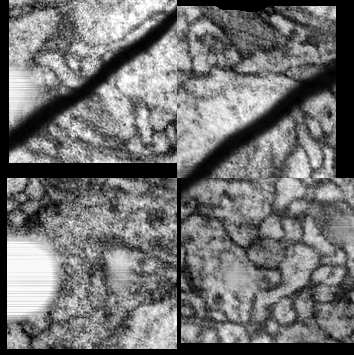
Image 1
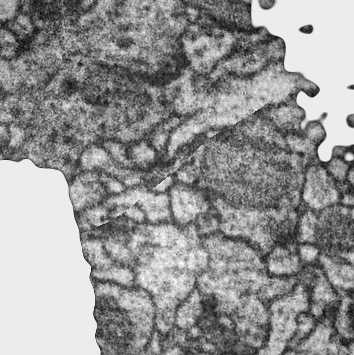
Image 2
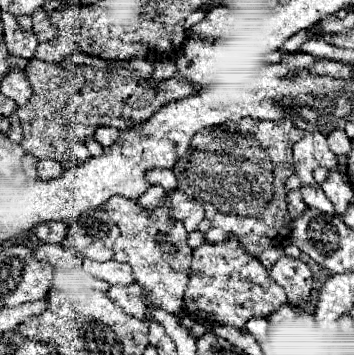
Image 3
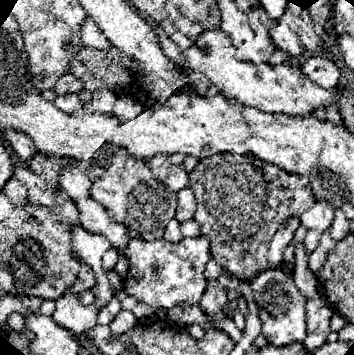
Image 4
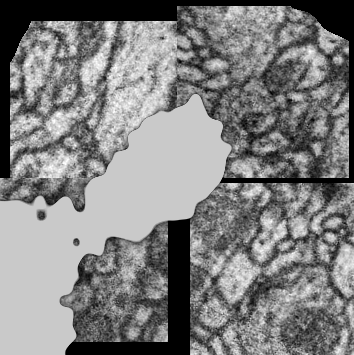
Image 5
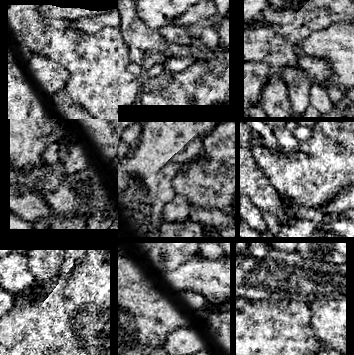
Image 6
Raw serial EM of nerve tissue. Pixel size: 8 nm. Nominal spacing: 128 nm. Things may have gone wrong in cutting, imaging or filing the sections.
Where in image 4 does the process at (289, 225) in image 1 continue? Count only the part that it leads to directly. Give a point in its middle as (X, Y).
(284, 236)

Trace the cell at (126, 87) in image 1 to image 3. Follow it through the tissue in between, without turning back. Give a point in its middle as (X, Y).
(156, 246)

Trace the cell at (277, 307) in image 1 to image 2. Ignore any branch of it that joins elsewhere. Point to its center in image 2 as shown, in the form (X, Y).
(306, 324)

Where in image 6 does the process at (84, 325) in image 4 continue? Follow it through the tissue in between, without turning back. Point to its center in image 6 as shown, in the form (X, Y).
(183, 343)

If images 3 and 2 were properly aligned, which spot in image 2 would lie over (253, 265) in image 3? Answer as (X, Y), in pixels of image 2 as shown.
(265, 257)

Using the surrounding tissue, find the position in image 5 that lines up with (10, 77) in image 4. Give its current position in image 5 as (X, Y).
(88, 333)

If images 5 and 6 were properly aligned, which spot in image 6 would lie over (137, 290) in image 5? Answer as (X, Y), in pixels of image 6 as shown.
(69, 198)

